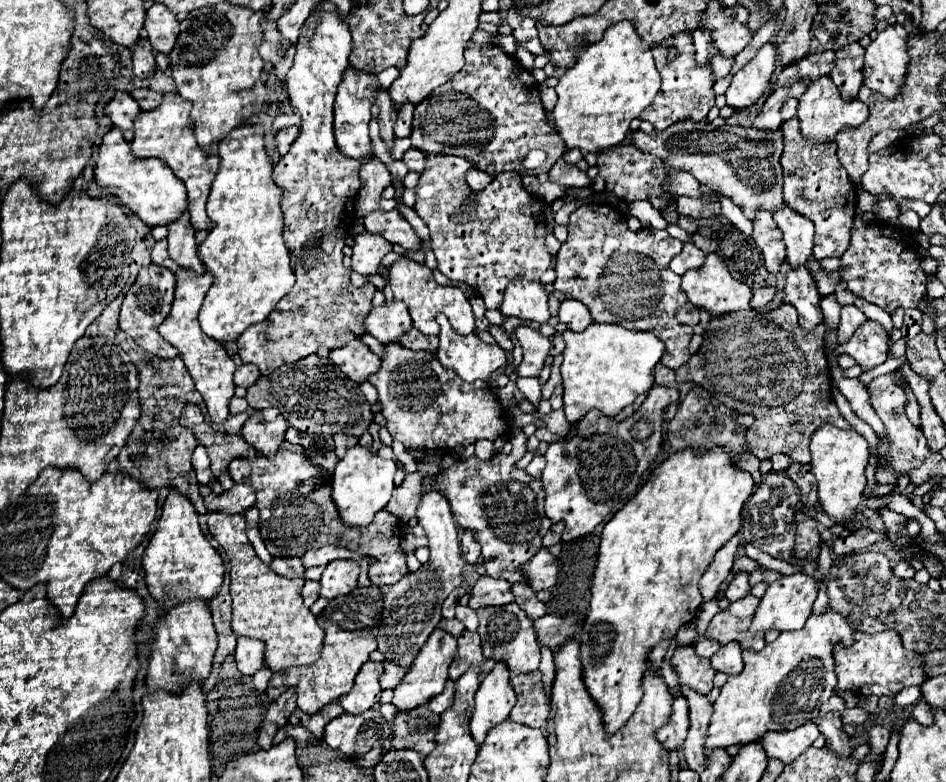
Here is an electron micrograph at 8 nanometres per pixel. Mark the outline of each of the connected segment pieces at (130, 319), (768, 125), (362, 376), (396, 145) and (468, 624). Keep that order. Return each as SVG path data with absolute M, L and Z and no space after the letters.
M157 264L143 266L139 270L137 280L131 284L129 292L123 296L123 306L121 306L121 314L119 314L119 330L129 334L143 350L147 350L149 354L155 354L159 358L179 356L177 348L171 346L167 340L163 340L163 336L157 332L159 324L171 312L173 290L175 290L175 278L173 278L173 272L169 268L163 268Z
M799 80L795 82L793 86L781 86L777 88L763 104L763 108L759 110L759 114L755 116L753 120L753 126L755 128L761 128L761 130L775 130L777 126L781 126L781 116L779 116L779 108L783 106L785 100L789 98L799 98L809 86L809 80Z
M359 338L329 352L329 360L337 364L353 382L365 382L371 372L379 370L379 356L371 352Z
M409 137L396 138L390 151L391 157L395 160L400 160L402 159L403 154L411 147L412 144Z
M457 602L457 604L455 604L455 612L457 612L457 618L465 624L465 628L471 630L471 632L475 632L475 628L477 628L477 624L479 624L479 620L477 620L477 616L475 616L475 610L469 608L469 606L461 606L461 604Z

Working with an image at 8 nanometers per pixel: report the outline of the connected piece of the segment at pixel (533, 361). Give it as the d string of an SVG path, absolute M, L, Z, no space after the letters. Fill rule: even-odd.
M517 326L513 330L513 334L519 340L521 348L525 350L521 364L515 368L515 374L517 376L539 376L539 372L545 364L545 358L551 350L549 338L541 336L537 330L533 330L529 326Z

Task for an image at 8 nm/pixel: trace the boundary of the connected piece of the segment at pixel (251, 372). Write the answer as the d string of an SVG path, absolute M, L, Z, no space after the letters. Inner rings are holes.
M241 364L237 370L235 370L235 384L237 386L251 386L257 378L259 378L259 368L255 368L255 364Z

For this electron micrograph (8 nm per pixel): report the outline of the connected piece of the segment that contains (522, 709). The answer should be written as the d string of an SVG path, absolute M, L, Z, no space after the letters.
M541 672L517 674L511 678L511 686L517 694L517 704L509 718L531 728L543 728L549 718L549 696L541 682Z

